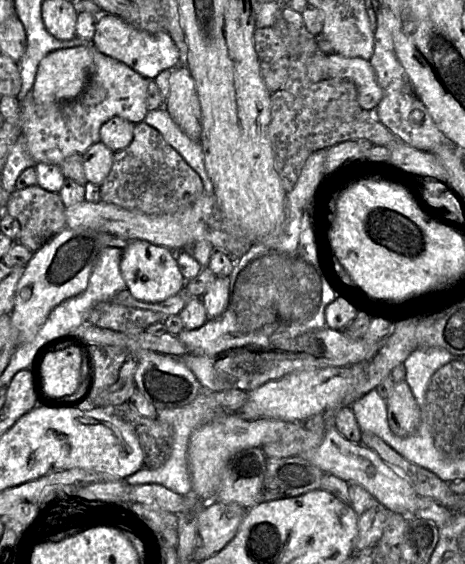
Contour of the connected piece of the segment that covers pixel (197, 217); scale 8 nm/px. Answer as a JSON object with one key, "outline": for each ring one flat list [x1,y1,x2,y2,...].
{"outline":[[144,121,134,125,134,137,123,150,114,152,112,168,100,188,101,201,80,202,66,207,66,225,69,228,91,228,109,232,128,240,140,239,167,247,175,252,186,251,207,268,213,249,226,252,234,260,246,254,252,245,234,237,223,227,221,211,214,194,208,194,198,174,185,162,155,128]]}

